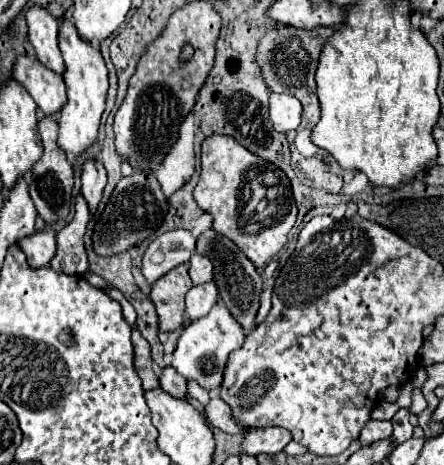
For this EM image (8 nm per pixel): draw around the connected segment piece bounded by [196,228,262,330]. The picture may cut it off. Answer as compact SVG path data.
M212 228L202 232L196 238L196 252L204 254L212 260L214 282L216 282L220 298L228 306L230 314L234 318L238 318L238 322L242 324L244 330L252 330L254 328L254 318L256 318L256 312L258 312L258 306L260 306L260 290L262 290L260 272L252 266L252 262L248 262L248 258L236 248L234 242L230 242L226 236L214 232Z

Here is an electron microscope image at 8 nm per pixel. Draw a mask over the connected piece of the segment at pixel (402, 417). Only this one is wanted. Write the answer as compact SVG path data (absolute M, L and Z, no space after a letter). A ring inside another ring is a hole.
M400 408L394 418L392 418L392 424L394 424L394 446L402 444L404 440L412 438L412 422L410 422L410 412L406 408Z

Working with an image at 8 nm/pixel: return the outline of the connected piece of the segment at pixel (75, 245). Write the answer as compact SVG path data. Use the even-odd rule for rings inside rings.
M82 194L76 196L76 212L74 218L58 232L58 250L56 256L50 260L54 270L64 274L78 274L82 276L88 270L86 250L84 250L84 232L90 220L90 210Z

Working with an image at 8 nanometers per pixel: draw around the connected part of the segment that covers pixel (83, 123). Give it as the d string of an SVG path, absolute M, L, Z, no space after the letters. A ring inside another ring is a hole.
M60 18L60 34L58 34L58 44L60 52L64 58L64 82L68 88L66 94L66 104L62 106L58 114L58 146L66 150L70 156L82 154L98 136L98 126L100 126L100 116L104 112L104 102L106 102L106 92L108 92L108 70L102 60L102 54L96 46L80 38L76 26L68 18Z

